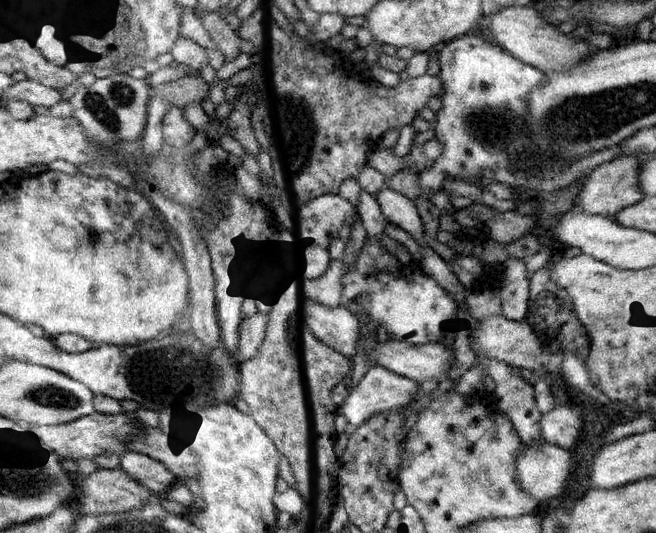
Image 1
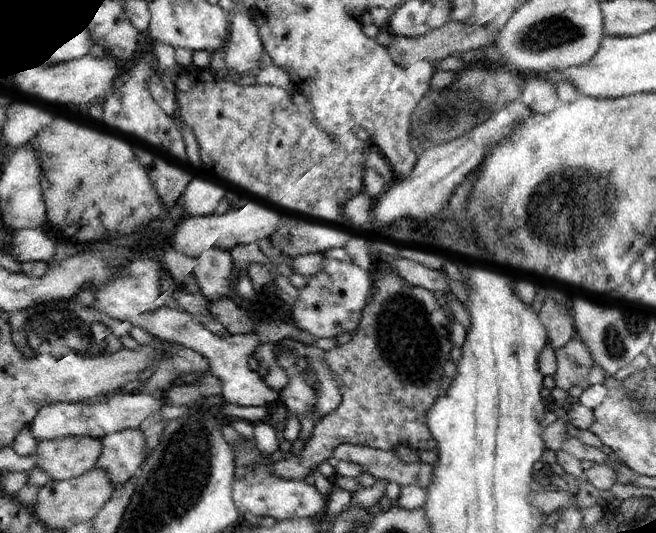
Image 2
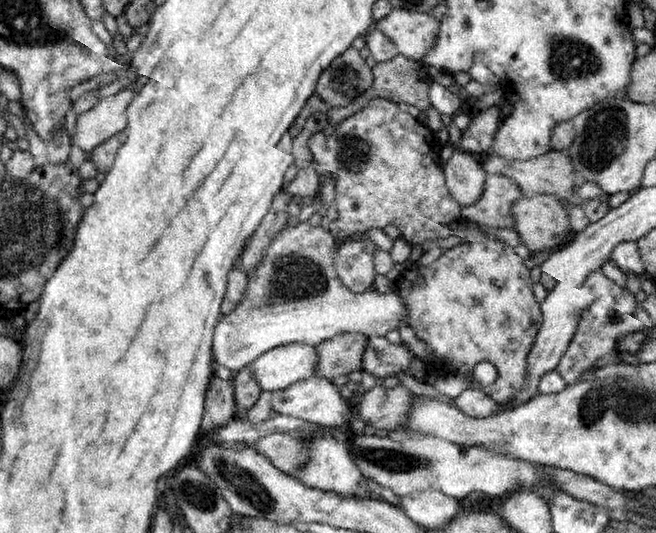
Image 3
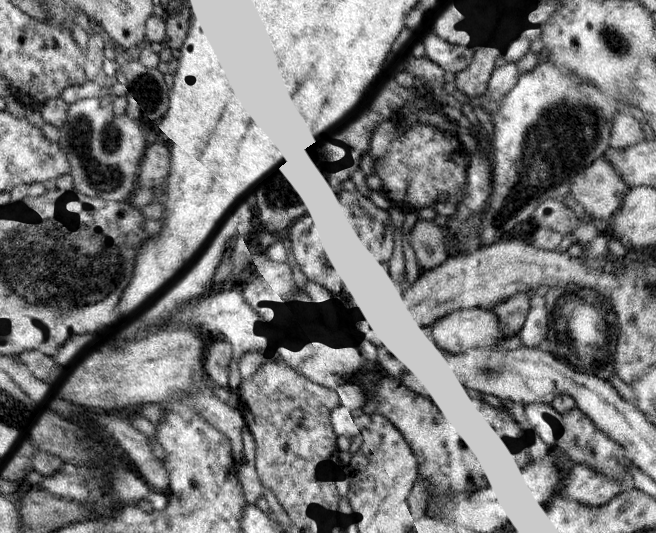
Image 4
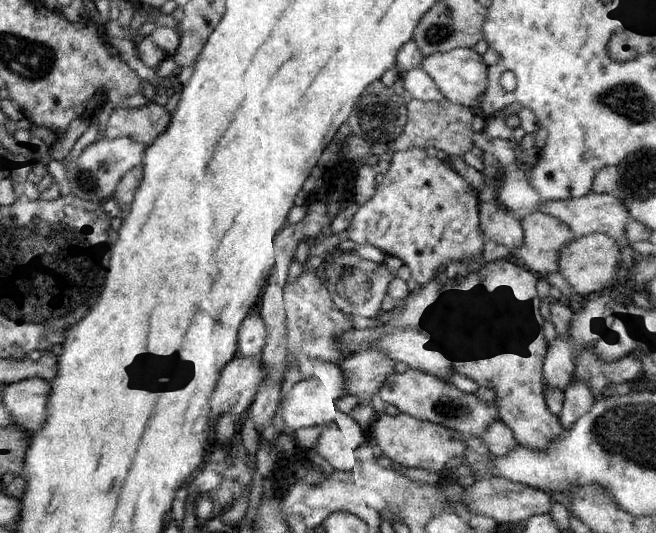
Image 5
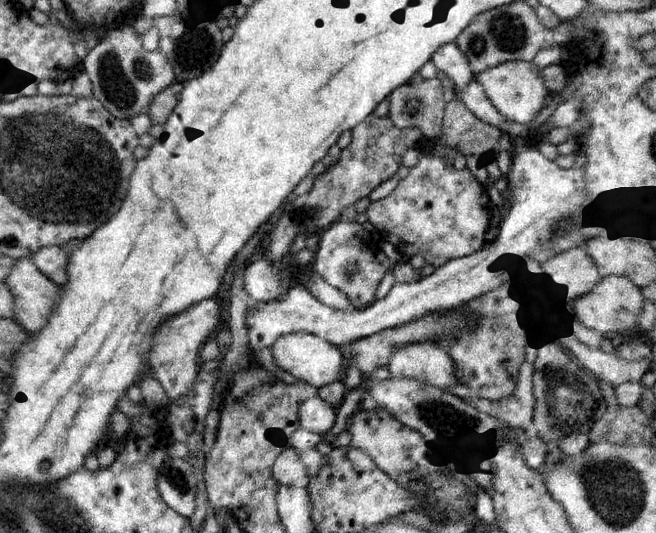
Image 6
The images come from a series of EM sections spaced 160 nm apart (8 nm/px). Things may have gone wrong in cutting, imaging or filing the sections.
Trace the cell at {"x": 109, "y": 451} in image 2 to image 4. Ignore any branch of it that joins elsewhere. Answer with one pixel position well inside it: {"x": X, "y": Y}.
{"x": 601, "y": 191}

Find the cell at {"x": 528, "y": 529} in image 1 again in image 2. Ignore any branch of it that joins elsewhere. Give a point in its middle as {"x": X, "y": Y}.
{"x": 23, "y": 120}

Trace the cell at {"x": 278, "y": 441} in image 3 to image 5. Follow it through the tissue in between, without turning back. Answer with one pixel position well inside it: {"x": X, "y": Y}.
{"x": 305, "y": 507}

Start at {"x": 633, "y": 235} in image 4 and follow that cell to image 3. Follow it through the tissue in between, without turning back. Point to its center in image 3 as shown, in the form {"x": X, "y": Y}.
{"x": 542, "y": 222}

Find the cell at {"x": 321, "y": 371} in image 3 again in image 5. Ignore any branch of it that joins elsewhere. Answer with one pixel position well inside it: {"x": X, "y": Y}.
{"x": 365, "y": 372}

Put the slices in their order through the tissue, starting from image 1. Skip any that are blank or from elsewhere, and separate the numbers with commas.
1, 2, 4, 6, 5, 3

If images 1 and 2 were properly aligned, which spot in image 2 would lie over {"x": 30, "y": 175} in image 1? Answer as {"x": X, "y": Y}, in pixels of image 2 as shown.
{"x": 633, "y": 257}

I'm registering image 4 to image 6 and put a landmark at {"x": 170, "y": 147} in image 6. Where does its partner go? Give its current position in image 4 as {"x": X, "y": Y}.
{"x": 160, "y": 209}

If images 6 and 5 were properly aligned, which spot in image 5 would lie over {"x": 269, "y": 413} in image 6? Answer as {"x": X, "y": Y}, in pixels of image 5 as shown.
{"x": 309, "y": 462}

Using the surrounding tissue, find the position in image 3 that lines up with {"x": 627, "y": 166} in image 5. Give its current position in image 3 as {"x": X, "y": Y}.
{"x": 599, "y": 125}

